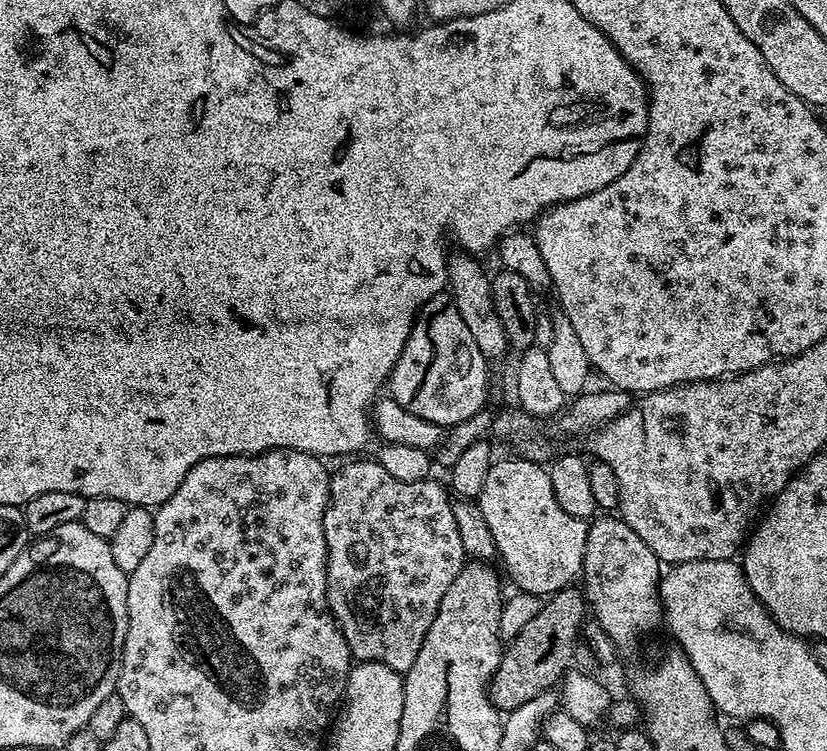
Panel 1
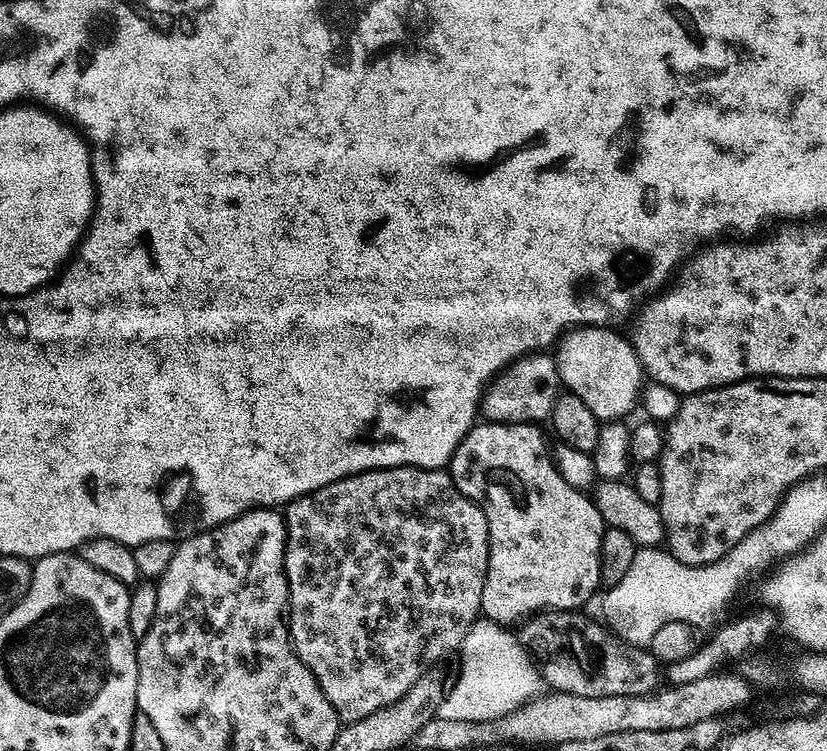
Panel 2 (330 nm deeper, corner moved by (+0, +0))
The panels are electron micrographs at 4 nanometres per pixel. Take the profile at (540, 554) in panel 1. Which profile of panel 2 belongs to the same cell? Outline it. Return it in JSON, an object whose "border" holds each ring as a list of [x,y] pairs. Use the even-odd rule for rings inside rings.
{"border":[[[477,422],[472,429],[462,438],[462,442],[454,450],[450,461],[450,475],[452,481],[462,490],[462,494],[468,500],[472,500],[486,514],[486,526],[488,527],[488,569],[486,570],[486,582],[482,590],[482,602],[480,611],[487,619],[495,620],[497,624],[505,626],[515,625],[523,621],[531,614],[543,610],[580,610],[584,603],[596,592],[596,587],[601,587],[600,578],[600,547],[604,541],[606,525],[604,519],[598,514],[595,504],[581,489],[570,486],[562,474],[558,474],[555,462],[552,461],[549,441],[544,441],[544,436],[539,432],[535,423],[526,424],[490,424]]]}

